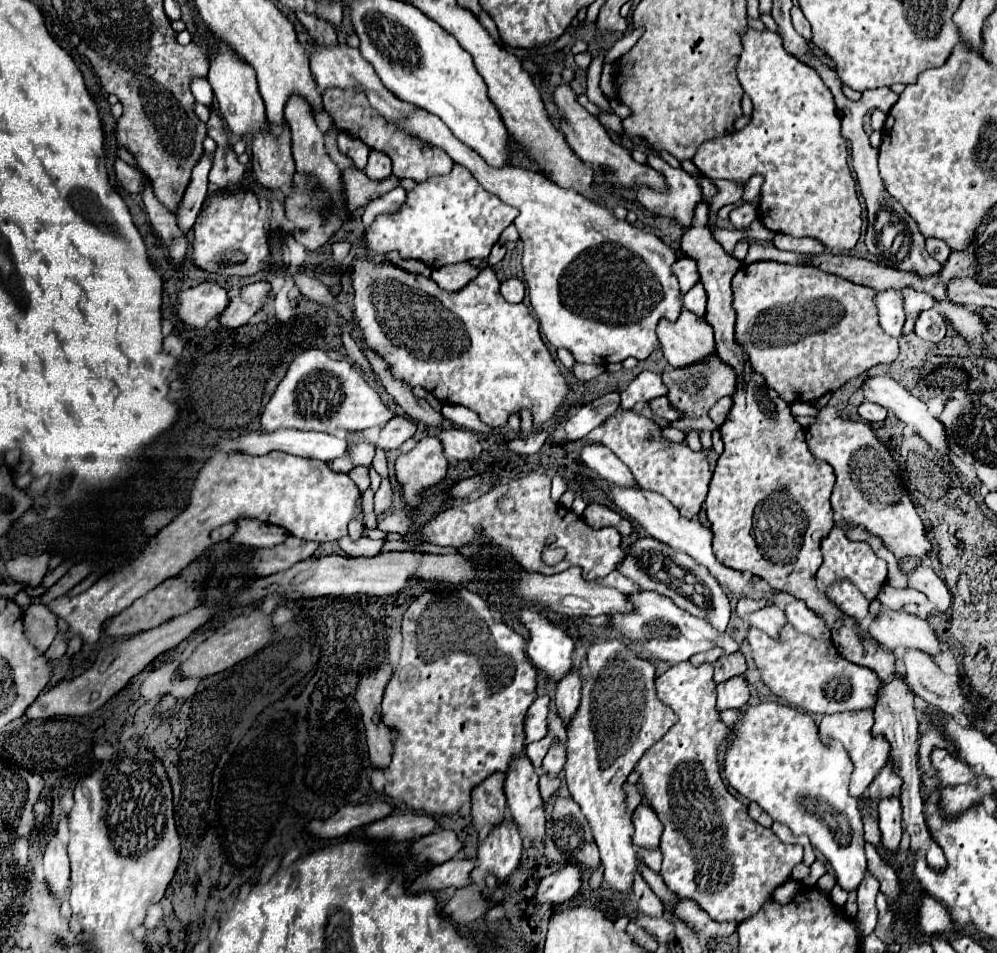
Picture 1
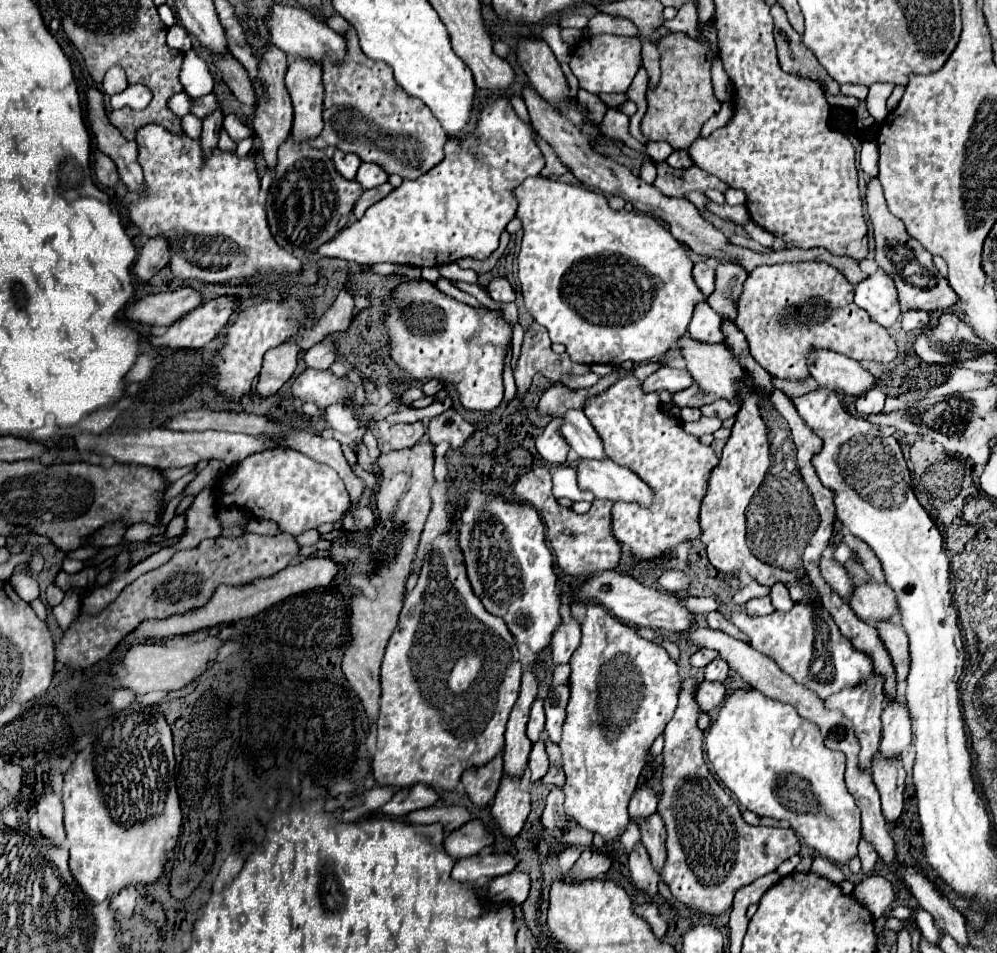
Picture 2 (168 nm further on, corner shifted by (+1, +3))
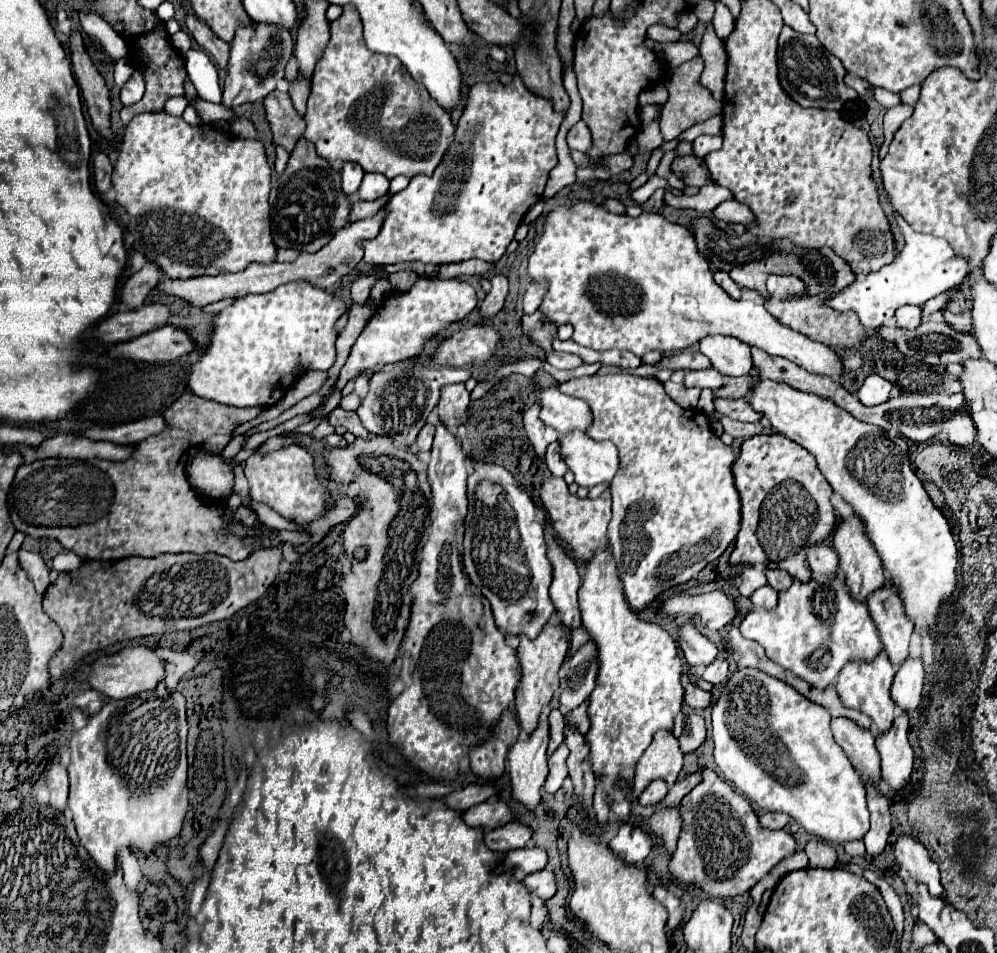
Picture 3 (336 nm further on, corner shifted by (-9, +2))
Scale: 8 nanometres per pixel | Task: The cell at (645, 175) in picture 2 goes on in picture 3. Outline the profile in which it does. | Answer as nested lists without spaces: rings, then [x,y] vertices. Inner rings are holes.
[[[707,182],[705,186],[701,186],[697,196],[674,196],[671,188],[665,188],[665,202],[671,204],[673,208],[689,208],[695,210],[699,214],[711,212],[715,206],[719,206],[725,200],[731,200],[733,192],[715,184],[715,182]]]

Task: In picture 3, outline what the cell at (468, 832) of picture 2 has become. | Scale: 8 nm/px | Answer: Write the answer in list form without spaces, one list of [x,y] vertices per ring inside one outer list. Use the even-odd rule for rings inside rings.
[[[509,822],[505,826],[499,826],[495,830],[485,832],[485,846],[493,852],[509,852],[515,848],[523,848],[527,844],[527,840],[531,838],[531,828],[517,824],[517,822]]]

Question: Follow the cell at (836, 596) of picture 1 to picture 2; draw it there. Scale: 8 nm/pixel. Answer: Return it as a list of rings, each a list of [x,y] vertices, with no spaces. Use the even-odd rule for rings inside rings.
[[[823,555],[819,561],[819,569],[821,569],[821,577],[831,585],[831,589],[837,591],[843,599],[849,599],[849,595],[853,593],[853,581],[849,579],[845,567],[839,565],[833,557]]]

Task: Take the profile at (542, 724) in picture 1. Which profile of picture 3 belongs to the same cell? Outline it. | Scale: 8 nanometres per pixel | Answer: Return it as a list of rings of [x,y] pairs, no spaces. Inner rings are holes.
[[[559,708],[551,710],[549,714],[549,748],[547,754],[553,754],[557,750],[557,746],[563,742],[563,726],[565,726],[565,718],[561,714]]]

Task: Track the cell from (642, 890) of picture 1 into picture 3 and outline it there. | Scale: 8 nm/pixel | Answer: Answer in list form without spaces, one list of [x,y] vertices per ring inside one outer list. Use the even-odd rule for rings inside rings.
[[[671,808],[671,810],[661,810],[655,812],[649,822],[647,822],[647,832],[651,836],[657,836],[663,842],[663,848],[669,856],[673,856],[675,846],[677,846],[677,836],[681,830],[681,816],[679,816],[679,808]]]

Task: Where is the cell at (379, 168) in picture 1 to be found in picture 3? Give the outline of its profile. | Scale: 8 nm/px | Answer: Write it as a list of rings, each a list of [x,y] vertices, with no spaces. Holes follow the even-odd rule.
[[[365,174],[361,188],[359,188],[359,198],[375,200],[387,192],[389,192],[389,180],[383,178],[383,174]]]

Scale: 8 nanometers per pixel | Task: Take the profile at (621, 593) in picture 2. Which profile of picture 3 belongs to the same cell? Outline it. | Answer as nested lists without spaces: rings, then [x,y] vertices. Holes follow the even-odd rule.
[[[719,590],[707,594],[673,594],[661,604],[659,614],[669,618],[685,616],[689,620],[701,618],[701,624],[709,630],[721,630],[735,618],[737,606]]]

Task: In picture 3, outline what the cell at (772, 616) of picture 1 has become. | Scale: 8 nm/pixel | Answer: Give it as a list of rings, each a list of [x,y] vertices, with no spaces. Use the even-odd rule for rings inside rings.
[[[763,586],[763,588],[755,590],[755,594],[751,596],[751,602],[755,608],[771,610],[777,606],[777,598],[779,598],[779,594],[775,590],[771,590],[771,586]]]

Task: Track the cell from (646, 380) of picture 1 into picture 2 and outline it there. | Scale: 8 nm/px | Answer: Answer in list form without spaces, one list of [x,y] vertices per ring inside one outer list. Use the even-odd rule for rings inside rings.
[[[661,367],[653,375],[649,375],[643,383],[643,389],[649,391],[671,391],[677,393],[681,389],[687,389],[693,385],[693,377],[689,375],[687,369],[671,369],[671,367]]]

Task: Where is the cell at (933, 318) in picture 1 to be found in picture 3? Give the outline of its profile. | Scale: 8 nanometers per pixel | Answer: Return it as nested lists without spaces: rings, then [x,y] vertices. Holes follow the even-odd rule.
[[[903,306],[897,310],[895,318],[897,318],[899,328],[915,330],[921,324],[921,308],[919,306]]]

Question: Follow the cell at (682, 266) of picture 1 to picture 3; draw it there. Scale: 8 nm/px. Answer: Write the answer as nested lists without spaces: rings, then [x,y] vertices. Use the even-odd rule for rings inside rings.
[[[717,270],[715,272],[715,282],[731,296],[731,298],[741,298],[741,288],[729,278],[729,274],[725,270]]]

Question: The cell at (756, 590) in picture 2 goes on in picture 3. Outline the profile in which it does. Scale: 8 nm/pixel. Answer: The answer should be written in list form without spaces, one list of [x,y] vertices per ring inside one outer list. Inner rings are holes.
[[[747,566],[747,568],[743,570],[741,578],[743,578],[743,582],[741,582],[741,586],[739,586],[739,592],[741,592],[741,596],[745,596],[745,598],[749,598],[757,588],[769,584],[769,582],[767,582],[767,576],[765,576],[765,568],[761,568],[761,566]]]

